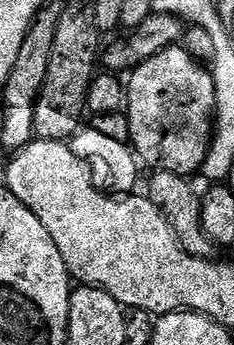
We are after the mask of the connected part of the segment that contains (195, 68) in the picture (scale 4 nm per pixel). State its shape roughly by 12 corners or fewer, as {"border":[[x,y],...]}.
{"border":[[185,46],[129,72],[132,147],[145,166],[201,172],[214,79]]}

